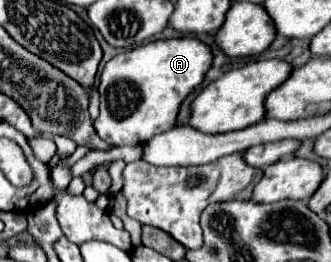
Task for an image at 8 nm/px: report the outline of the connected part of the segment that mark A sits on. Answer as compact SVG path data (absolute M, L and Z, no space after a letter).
M194 37L152 41L114 55L106 63L98 85L100 117L94 121L96 133L108 145L138 145L172 129L180 103L202 83L210 63L210 49Z

